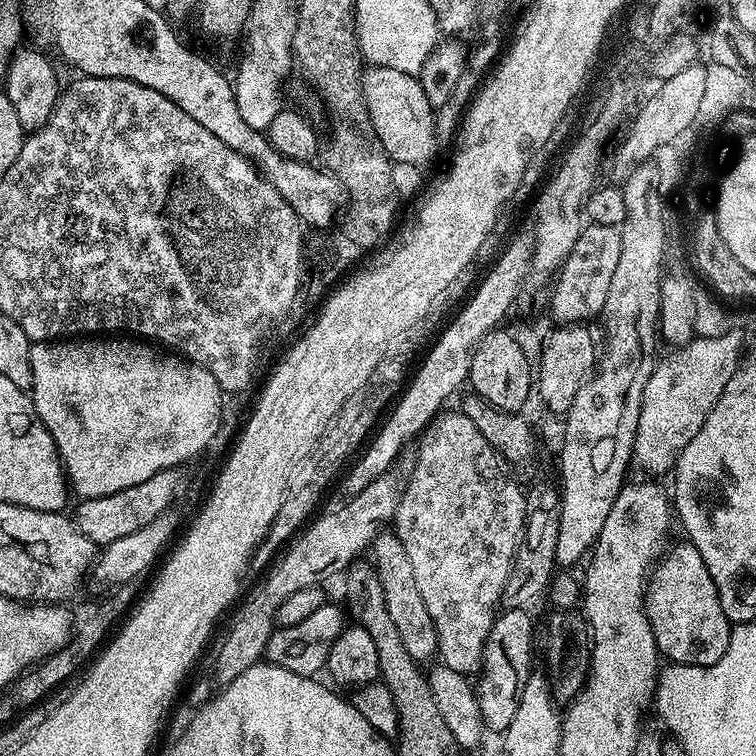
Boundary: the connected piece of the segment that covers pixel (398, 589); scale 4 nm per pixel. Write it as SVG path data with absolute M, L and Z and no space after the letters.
M382 530L374 539L370 549L370 560L382 582L382 594L386 598L386 610L390 610L390 619L398 626L398 635L406 650L417 662L425 662L438 652L434 622L430 618L430 610L422 602L422 594L418 591L418 581L414 578L414 569L410 558L406 555L406 546L396 536L395 531Z

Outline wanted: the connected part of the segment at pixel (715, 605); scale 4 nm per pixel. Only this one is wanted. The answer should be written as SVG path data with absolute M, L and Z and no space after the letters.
M690 542L683 543L673 543L665 551L659 563L653 567L648 578L648 587L644 589L644 613L647 614L650 626L654 630L654 642L661 657L667 658L673 664L710 666L718 662L722 654L726 654L733 625L722 610L722 602L718 598L714 578L710 578L710 570L706 570L706 562L702 562L702 554L698 554L698 550Z

